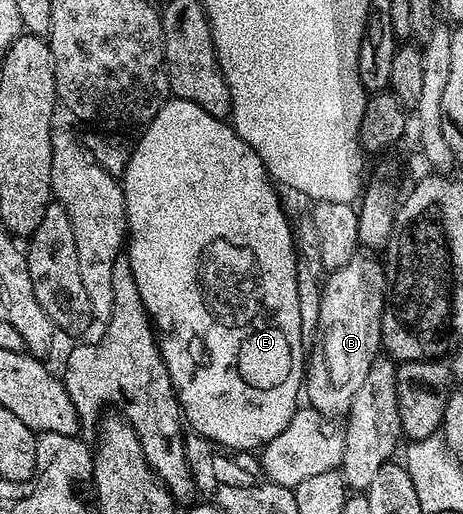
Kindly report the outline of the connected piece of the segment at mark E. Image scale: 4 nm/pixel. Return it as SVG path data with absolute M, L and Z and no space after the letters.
M173 97L165 102L158 116L154 116L154 120L143 127L141 134L144 135L137 140L136 146L134 142L131 147L122 175L124 207L128 217L126 253L134 272L134 284L138 284L142 304L152 319L156 347L170 372L176 398L180 401L183 421L187 425L189 422L199 437L209 438L217 446L223 446L229 451L259 451L267 442L274 440L274 436L278 436L278 432L282 432L296 415L296 401L299 398L301 401L306 373L306 347L302 340L302 324L298 320L298 255L293 227L290 222L288 226L288 218L280 207L277 187L268 173L267 165L225 119L210 116L210 112L198 108L198 104L190 104L190 100Z

